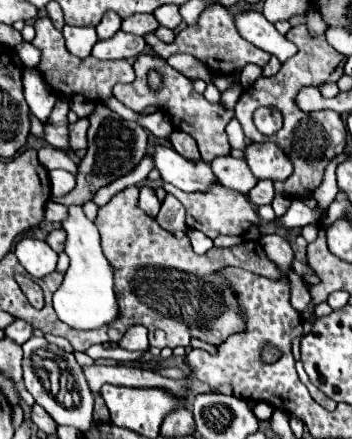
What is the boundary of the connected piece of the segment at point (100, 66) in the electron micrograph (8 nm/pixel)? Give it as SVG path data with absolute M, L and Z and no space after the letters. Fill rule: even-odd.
M37 18L33 26L35 26L37 34L31 44L43 52L39 72L45 78L45 82L53 88L55 96L71 98L75 94L81 94L87 100L105 100L111 96L111 88L115 84L119 84L119 82L129 84L135 80L135 72L133 72L129 60L113 60L111 62L111 60L97 60L93 56L77 58L77 56L69 54L69 50L65 48L63 34L55 30L55 26L53 26L53 22L49 22L49 18Z

